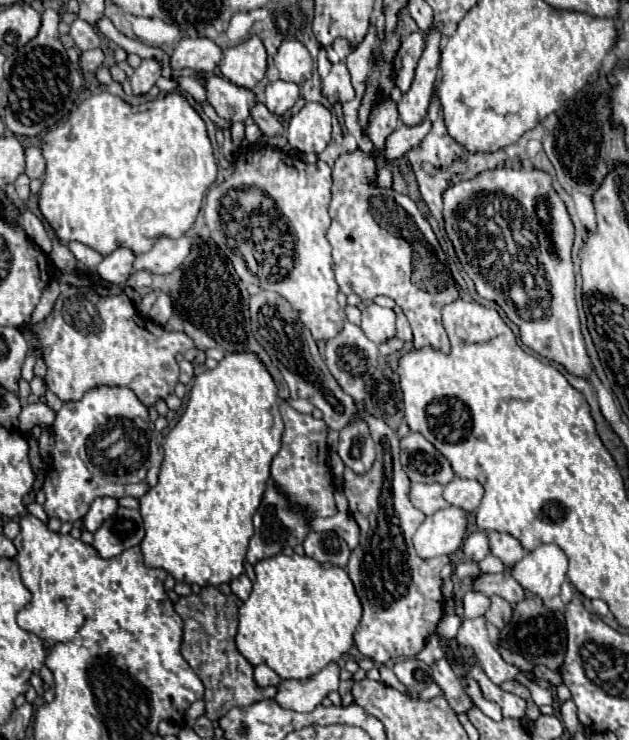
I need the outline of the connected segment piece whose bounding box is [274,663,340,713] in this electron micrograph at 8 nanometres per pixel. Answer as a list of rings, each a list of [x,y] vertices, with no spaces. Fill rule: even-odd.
[[[336,663],[324,667],[318,675],[312,675],[304,681],[294,681],[294,679],[286,679],[278,685],[278,693],[274,697],[274,701],[284,707],[284,709],[292,709],[292,711],[312,711],[318,703],[322,703],[322,699],[330,693],[338,689],[338,671],[340,667]]]

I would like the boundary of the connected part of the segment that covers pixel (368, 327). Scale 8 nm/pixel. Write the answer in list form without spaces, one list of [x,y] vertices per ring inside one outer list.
[[[370,303],[364,311],[362,311],[362,331],[366,333],[368,339],[372,339],[374,343],[382,343],[388,341],[390,337],[394,337],[396,333],[396,313],[388,307],[378,307],[374,303]]]

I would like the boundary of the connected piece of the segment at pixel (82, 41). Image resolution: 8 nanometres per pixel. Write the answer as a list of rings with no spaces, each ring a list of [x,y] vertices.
[[[76,19],[70,25],[70,37],[76,41],[76,47],[80,51],[88,51],[88,49],[100,47],[100,37],[98,37],[96,29],[84,19]]]

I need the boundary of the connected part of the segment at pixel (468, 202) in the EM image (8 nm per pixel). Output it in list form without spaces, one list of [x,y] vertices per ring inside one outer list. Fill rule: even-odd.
[[[536,167],[488,169],[472,177],[472,181],[460,181],[448,187],[444,191],[442,215],[444,215],[446,235],[452,241],[464,271],[474,281],[478,295],[498,303],[504,309],[506,317],[514,325],[518,325],[520,339],[524,345],[528,345],[548,361],[562,365],[570,375],[584,377],[586,381],[590,381],[592,361],[586,353],[586,343],[580,331],[580,319],[578,319],[576,299],[574,299],[574,269],[570,259],[574,227],[568,217],[564,201],[558,197],[558,193],[552,187],[552,177],[546,171],[540,171]],[[540,199],[546,201],[550,211],[550,223],[546,225],[548,233],[544,231],[544,225],[536,217]]]

